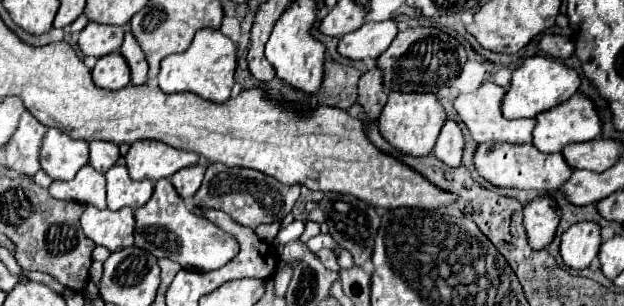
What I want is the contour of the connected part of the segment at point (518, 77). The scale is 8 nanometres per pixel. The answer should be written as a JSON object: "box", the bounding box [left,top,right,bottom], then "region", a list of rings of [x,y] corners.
{"box":[500,56,580,120],"region":[[[544,56],[526,58],[522,62],[522,66],[512,72],[510,88],[506,90],[506,94],[502,98],[502,108],[500,108],[502,116],[508,120],[534,118],[536,114],[566,102],[572,94],[578,92],[578,86],[580,86],[580,78],[572,68],[566,68],[564,64],[560,64],[552,58],[544,58]]]}

